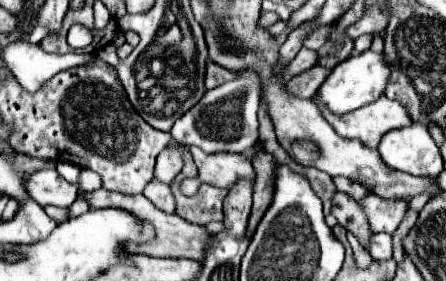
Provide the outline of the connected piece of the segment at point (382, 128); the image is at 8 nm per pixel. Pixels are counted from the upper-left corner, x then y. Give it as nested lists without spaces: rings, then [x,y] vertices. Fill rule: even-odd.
[[[386,95],[340,117],[324,111],[324,117],[340,137],[358,139],[372,149],[378,149],[382,135],[386,135],[388,131],[412,125],[406,107],[402,107],[398,101],[388,99]]]

